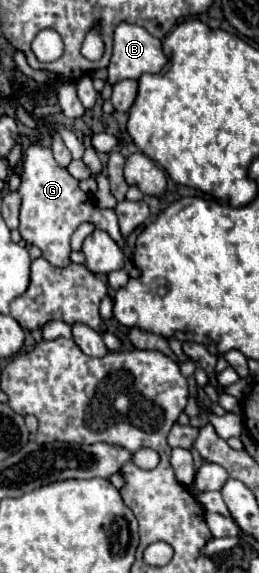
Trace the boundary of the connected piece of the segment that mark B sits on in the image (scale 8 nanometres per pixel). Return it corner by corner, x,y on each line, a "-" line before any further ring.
120,23
114,31
114,53
108,65
108,81
114,85
124,79
138,79
142,73
160,73
166,65
166,55
162,51
162,41
152,37
144,27

